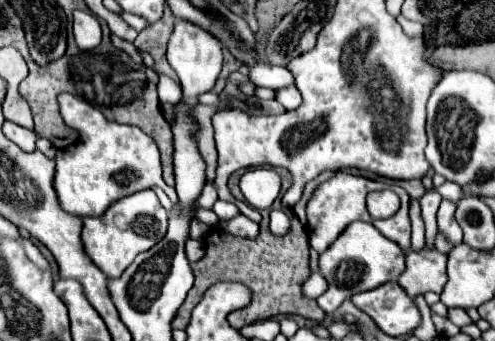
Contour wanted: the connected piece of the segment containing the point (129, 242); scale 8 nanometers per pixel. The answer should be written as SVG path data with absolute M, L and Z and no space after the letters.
M153 190L135 192L123 200L117 200L99 218L83 218L83 242L89 258L109 276L117 278L133 262L139 252L155 246L167 232L167 210L161 206Z

